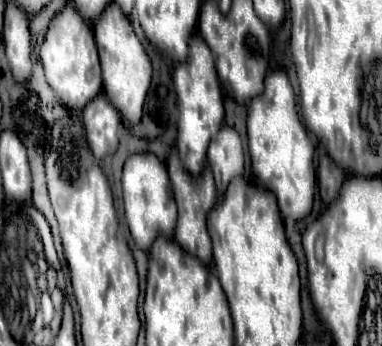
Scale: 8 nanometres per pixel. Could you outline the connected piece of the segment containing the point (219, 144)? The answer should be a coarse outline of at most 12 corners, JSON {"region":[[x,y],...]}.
{"region":[[223,125],[207,159],[223,197],[231,179],[243,173],[239,133]]}

